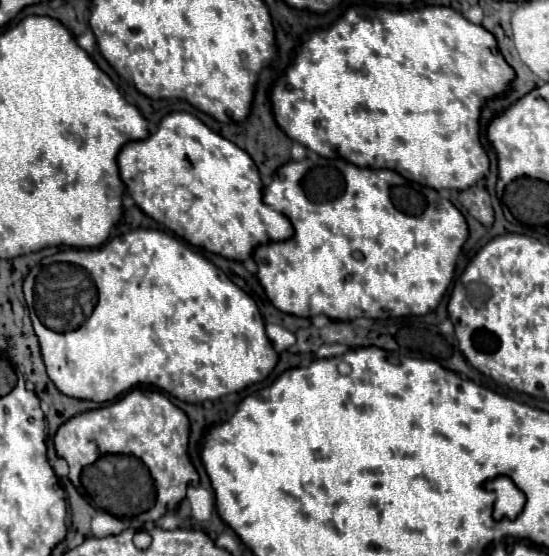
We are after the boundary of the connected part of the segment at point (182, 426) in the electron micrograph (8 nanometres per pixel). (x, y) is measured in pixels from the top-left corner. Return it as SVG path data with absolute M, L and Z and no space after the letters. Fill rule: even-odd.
M134 388L130 390L128 394L124 394L122 398L118 398L116 402L104 406L104 408L98 408L98 410L90 410L90 412L84 412L84 414L78 414L74 418L70 418L66 424L62 424L54 436L54 444L56 444L56 452L60 458L64 458L70 466L70 474L68 478L78 486L80 484L80 472L84 466L90 466L98 460L98 456L102 454L132 454L136 458L140 458L150 474L154 476L156 480L156 492L158 492L158 498L156 498L156 504L152 510L148 510L146 514L140 516L140 520L146 520L146 522L158 522L164 514L168 512L174 512L178 508L178 504L184 500L186 496L186 482L194 482L198 486L200 482L200 476L188 456L188 438L190 438L190 420L188 416L178 408L174 406L162 392L158 390L148 390L148 388Z

